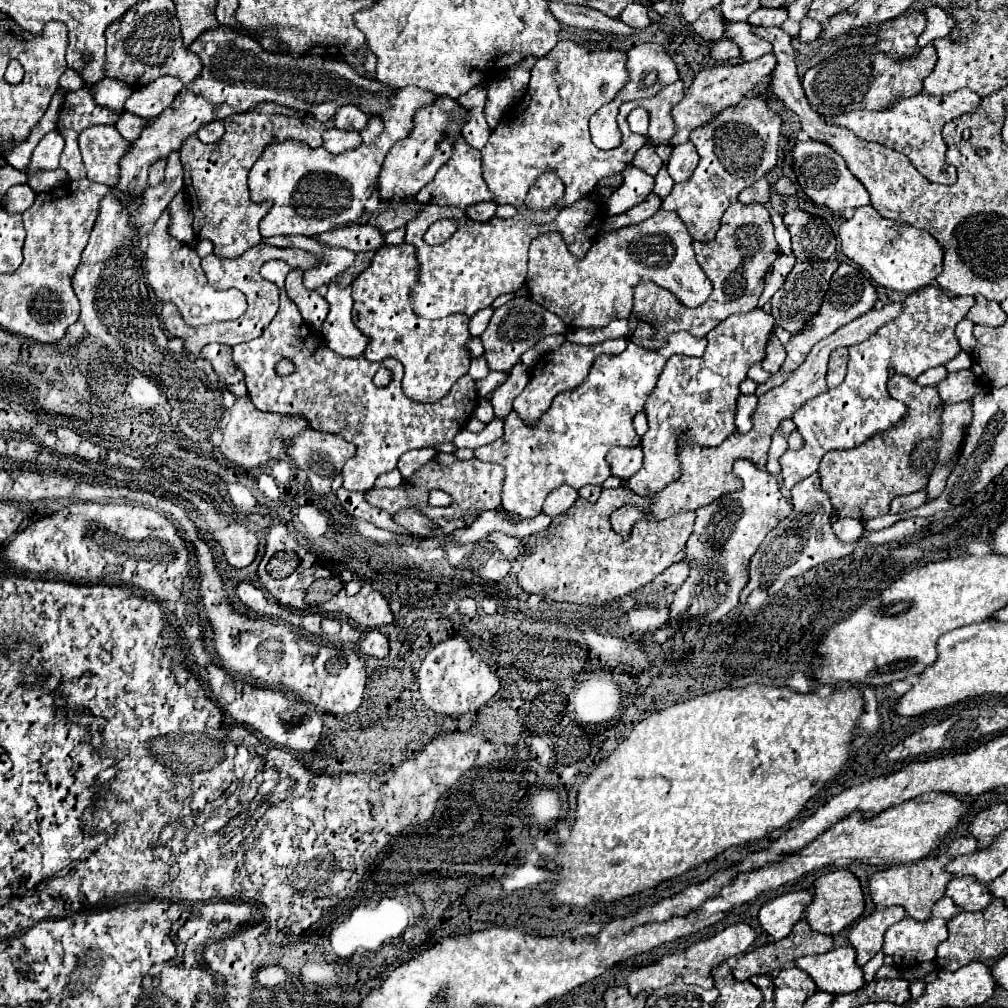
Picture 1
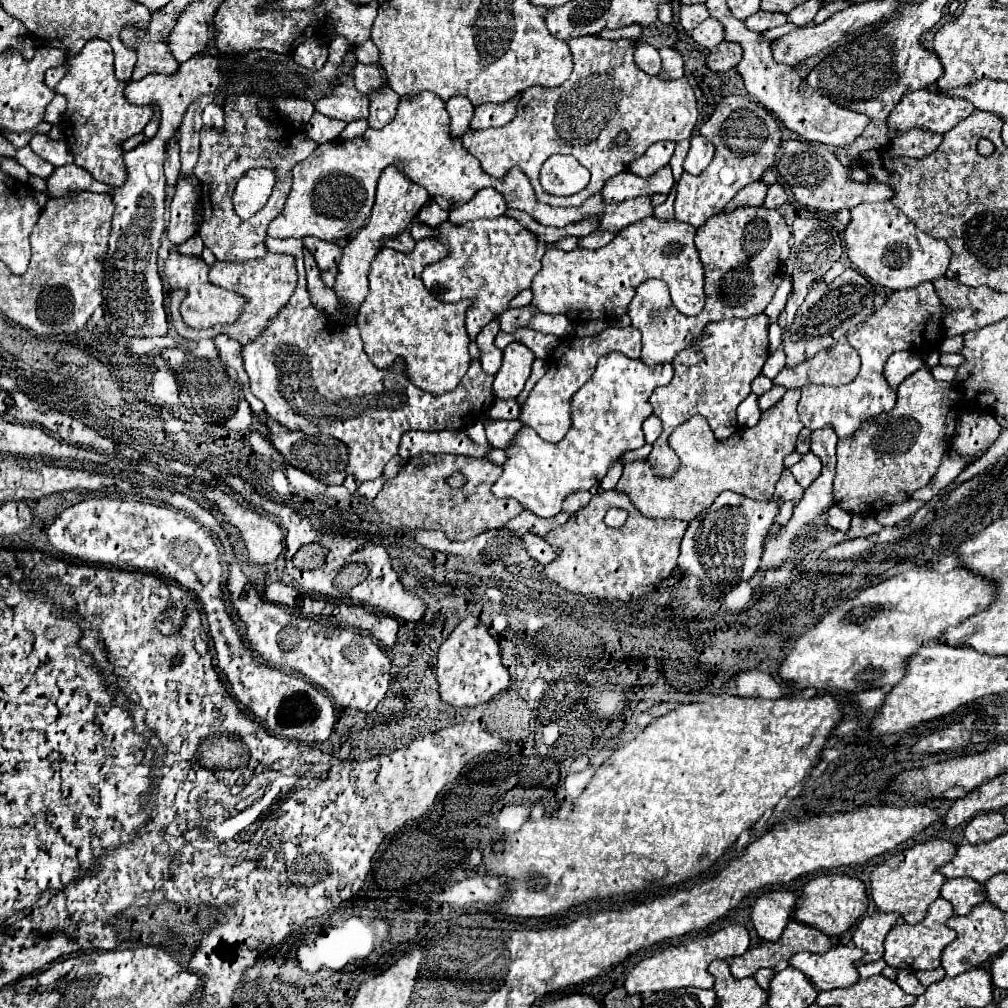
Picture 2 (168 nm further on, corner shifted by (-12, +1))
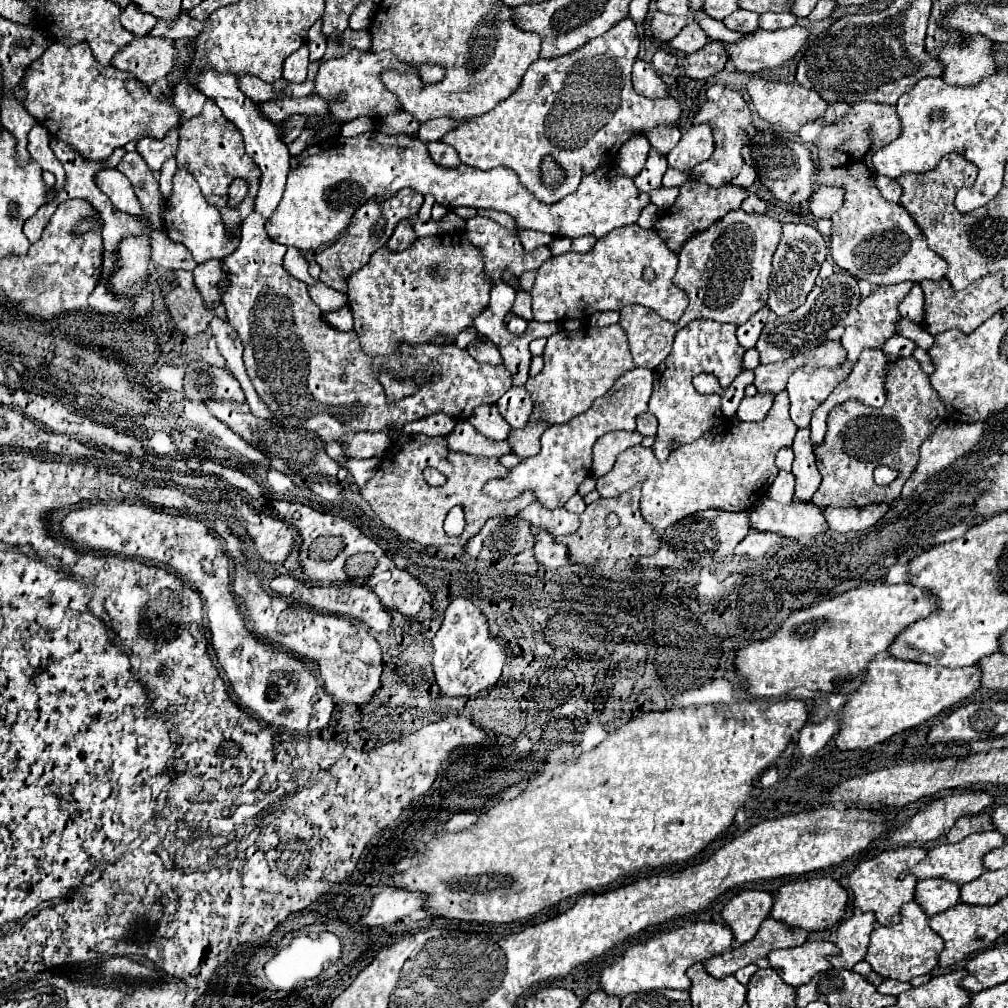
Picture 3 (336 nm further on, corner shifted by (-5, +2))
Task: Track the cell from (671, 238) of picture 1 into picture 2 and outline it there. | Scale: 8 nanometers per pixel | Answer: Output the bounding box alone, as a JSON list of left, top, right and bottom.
[532,219,704,323]

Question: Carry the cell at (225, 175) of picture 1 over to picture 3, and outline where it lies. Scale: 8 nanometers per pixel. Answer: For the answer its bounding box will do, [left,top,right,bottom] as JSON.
[175,100,261,230]

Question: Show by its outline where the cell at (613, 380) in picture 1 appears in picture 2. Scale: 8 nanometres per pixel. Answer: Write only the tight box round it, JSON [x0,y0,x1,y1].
[492,353,674,519]

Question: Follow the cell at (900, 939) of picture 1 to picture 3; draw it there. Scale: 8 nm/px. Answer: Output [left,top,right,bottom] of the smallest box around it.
[865,900,943,982]

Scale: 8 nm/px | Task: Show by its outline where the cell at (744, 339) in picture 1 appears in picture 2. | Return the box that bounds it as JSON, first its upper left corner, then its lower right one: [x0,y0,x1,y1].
[648,313,768,475]

